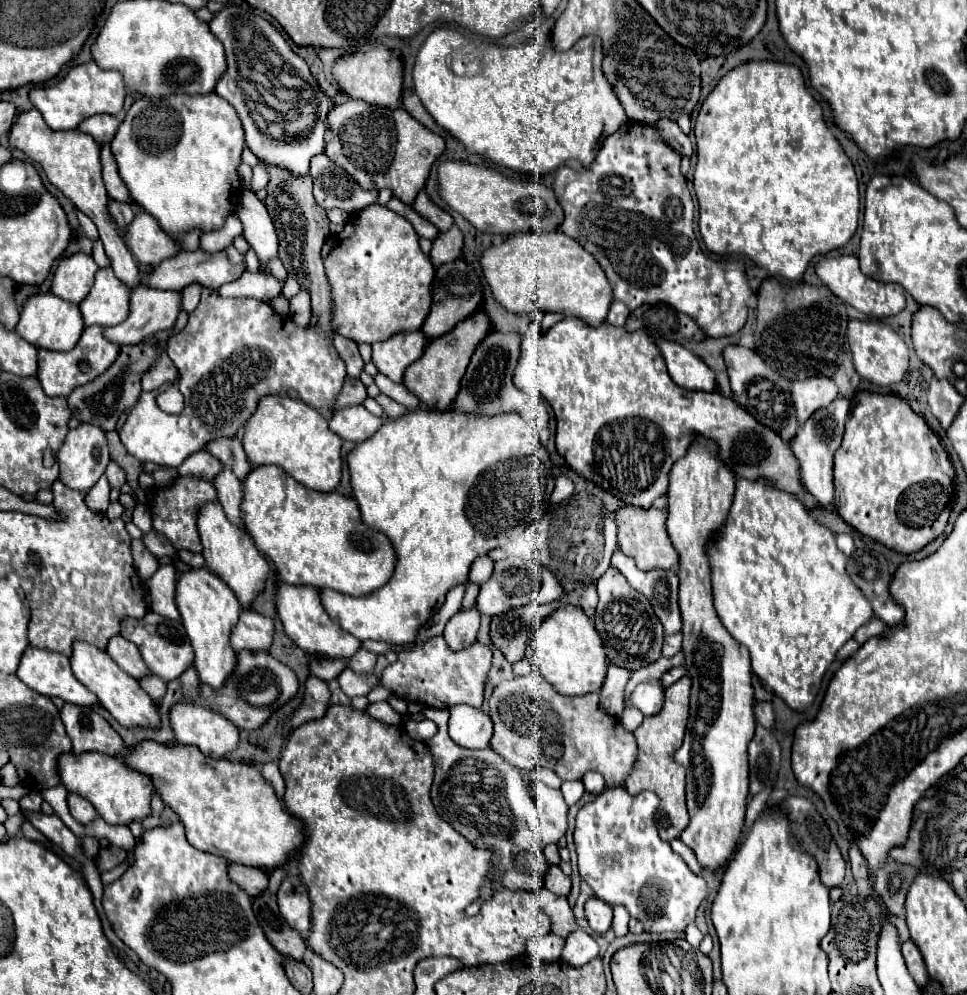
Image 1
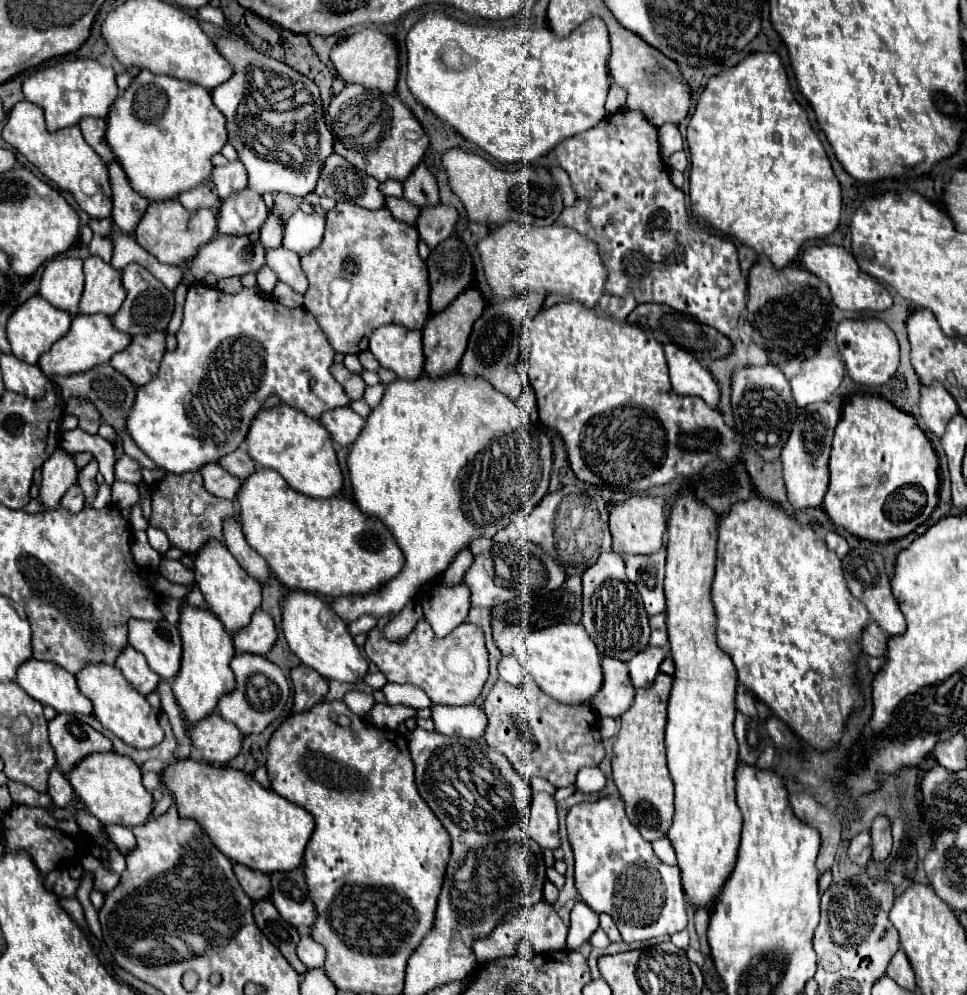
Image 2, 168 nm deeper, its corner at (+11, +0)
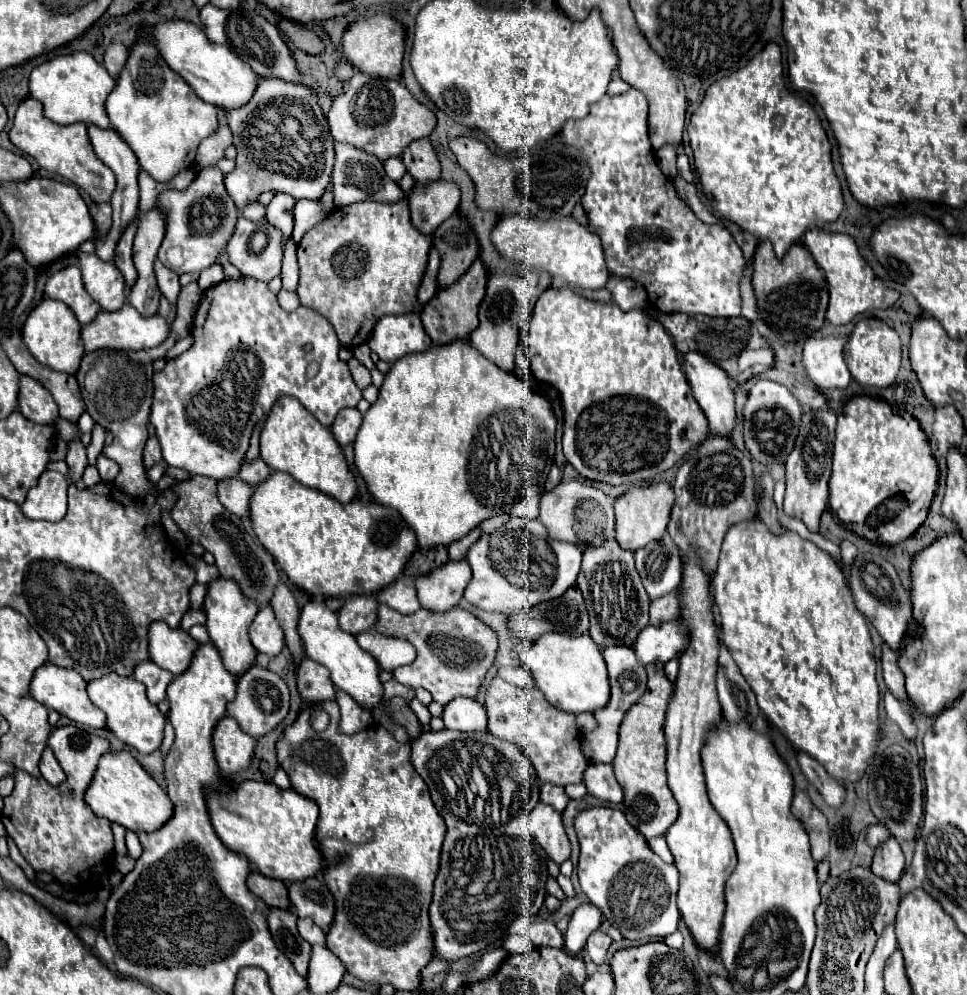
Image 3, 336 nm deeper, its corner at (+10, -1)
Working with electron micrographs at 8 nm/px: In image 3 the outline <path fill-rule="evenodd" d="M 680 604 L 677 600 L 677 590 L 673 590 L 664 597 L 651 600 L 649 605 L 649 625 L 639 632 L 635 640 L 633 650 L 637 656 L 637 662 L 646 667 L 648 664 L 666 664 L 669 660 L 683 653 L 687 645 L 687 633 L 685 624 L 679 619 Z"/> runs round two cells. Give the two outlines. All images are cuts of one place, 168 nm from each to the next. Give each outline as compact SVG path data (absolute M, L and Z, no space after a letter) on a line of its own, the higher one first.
M677 590L664 597L651 600L649 605L649 625L659 626L665 621L679 619L680 604L677 600Z
M680 619L665 621L659 626L647 625L639 632L633 646L637 662L643 667L653 663L666 664L683 653L687 645L687 633Z

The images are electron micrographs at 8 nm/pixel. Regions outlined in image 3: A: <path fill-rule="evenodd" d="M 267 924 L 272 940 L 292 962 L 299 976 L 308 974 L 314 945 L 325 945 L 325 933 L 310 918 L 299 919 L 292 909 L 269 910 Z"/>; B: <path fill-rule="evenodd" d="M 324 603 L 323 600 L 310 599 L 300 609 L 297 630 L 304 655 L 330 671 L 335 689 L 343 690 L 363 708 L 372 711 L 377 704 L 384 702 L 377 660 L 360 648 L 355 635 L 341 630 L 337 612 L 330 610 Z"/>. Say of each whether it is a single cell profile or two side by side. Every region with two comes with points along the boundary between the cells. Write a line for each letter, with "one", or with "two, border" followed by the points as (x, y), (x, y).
A: two, border (298, 918), (296, 920), (297, 931), (311, 947)
B: one

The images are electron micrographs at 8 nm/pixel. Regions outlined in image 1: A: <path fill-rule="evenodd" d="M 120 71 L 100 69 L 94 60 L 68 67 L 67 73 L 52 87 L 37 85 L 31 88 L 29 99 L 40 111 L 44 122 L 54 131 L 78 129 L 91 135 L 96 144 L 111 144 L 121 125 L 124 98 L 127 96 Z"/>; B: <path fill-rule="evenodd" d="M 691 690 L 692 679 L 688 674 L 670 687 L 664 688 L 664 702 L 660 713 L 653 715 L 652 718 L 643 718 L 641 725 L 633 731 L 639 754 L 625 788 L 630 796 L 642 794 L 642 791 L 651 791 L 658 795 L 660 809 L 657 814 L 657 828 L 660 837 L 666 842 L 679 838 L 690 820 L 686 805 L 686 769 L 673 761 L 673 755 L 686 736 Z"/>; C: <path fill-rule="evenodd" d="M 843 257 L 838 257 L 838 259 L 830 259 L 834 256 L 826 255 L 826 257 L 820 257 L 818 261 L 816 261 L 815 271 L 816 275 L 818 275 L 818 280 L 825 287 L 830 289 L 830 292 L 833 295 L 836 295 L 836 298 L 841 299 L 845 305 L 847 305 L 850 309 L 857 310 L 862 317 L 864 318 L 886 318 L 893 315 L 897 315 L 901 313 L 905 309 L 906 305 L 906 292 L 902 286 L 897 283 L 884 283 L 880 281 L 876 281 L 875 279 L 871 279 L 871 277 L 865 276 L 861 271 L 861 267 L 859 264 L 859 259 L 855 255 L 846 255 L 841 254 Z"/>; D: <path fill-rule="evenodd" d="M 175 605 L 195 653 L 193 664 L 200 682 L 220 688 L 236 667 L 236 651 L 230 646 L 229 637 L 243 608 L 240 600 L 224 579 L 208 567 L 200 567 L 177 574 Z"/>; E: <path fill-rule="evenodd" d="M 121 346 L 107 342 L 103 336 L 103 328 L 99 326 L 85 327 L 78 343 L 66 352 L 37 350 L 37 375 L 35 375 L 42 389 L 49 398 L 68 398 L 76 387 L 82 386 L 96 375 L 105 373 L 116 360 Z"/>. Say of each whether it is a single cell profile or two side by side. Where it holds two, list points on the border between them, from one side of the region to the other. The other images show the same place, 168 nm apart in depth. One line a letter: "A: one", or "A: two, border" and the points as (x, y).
A: two, border (119, 116), (116, 114), (96, 113), (85, 118), (77, 128)
B: one
C: one
D: one
E: one

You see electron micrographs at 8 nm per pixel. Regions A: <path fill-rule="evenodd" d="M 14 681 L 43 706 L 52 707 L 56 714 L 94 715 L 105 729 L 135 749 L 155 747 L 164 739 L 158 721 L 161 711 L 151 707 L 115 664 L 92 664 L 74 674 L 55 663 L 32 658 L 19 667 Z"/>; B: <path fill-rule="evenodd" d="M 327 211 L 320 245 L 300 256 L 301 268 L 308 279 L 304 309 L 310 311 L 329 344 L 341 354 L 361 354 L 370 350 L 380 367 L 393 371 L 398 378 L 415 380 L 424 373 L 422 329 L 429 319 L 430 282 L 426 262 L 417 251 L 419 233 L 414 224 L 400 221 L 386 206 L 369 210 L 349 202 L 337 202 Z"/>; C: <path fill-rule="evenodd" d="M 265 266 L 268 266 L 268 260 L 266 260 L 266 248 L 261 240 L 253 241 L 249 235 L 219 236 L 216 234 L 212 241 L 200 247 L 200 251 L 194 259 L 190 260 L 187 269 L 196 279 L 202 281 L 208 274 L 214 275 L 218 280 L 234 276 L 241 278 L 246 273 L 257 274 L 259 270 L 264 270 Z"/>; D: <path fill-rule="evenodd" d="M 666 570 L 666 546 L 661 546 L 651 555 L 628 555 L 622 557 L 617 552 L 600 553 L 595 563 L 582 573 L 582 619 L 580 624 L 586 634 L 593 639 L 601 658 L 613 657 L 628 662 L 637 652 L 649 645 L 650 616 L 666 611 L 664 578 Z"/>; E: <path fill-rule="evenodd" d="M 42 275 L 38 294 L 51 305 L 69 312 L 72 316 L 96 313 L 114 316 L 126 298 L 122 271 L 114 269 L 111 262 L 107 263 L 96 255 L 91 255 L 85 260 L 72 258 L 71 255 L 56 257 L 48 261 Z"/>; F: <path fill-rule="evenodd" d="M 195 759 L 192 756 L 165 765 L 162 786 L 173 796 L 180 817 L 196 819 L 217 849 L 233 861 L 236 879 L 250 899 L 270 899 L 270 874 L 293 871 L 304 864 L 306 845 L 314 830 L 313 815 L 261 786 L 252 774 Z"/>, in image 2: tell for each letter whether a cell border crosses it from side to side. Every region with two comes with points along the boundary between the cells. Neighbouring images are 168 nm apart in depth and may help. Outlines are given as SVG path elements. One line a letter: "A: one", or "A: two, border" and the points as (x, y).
A: two, border (75, 674), (76, 685), (92, 702), (94, 714)
B: two, border (421, 331), (411, 329), (396, 322), (383, 324), (369, 336), (367, 341), (368, 349)
C: one
D: two, border (624, 557), (625, 574), (635, 585), (649, 616)
E: two, border (83, 260), (83, 290), (79, 299), (79, 313)
F: two, border (234, 864), (239, 862), (254, 870), (260, 870), (269, 874)

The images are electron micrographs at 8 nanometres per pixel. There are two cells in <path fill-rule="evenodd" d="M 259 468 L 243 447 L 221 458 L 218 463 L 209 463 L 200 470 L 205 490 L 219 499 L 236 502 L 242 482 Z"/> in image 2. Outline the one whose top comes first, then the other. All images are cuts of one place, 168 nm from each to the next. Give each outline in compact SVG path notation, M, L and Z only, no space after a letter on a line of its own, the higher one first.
M239 447L236 451L232 451L232 454L221 458L219 465L242 482L245 482L259 468L258 464L251 459L251 456L247 455L247 451L243 447Z
M209 463L200 470L205 490L219 499L236 502L242 481L225 471L218 463Z

